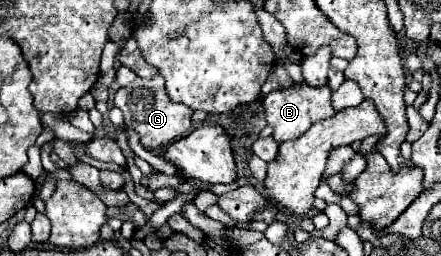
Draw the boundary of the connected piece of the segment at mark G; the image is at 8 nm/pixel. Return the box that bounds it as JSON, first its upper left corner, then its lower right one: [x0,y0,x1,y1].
[116,76,192,150]

